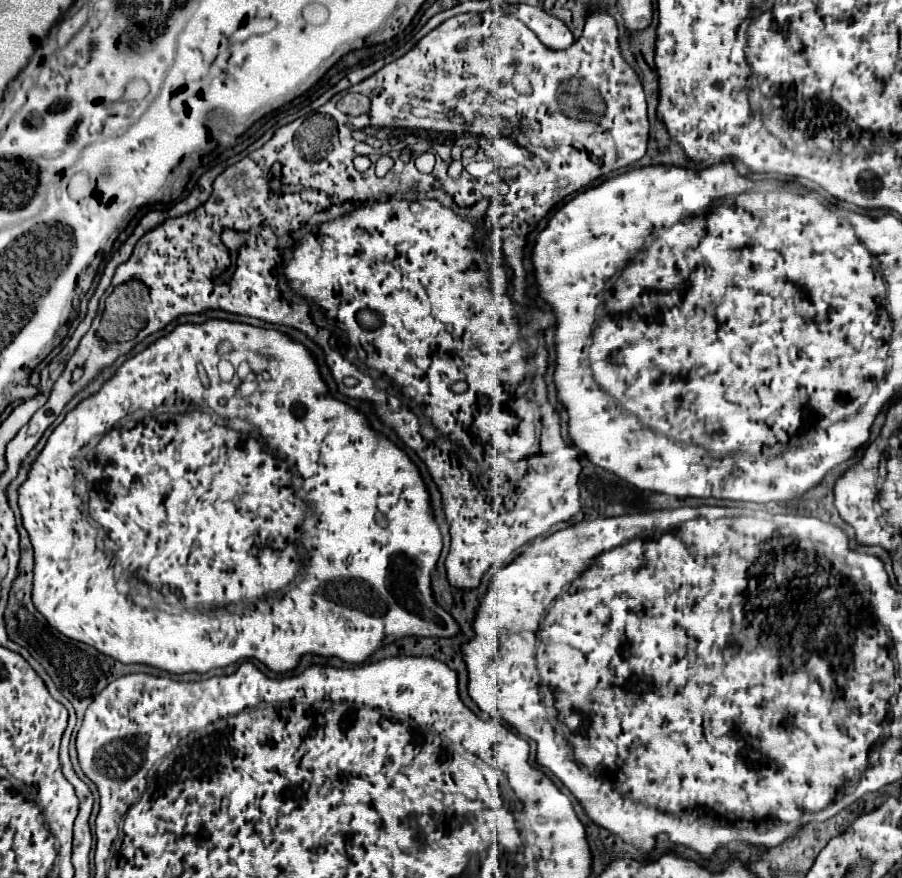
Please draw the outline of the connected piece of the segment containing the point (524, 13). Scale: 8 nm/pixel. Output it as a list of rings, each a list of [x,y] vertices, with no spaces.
[[[516,6],[512,8],[512,14],[520,18],[538,38],[544,46],[552,50],[566,50],[574,42],[572,32],[568,32],[568,26],[562,20],[556,20],[556,16],[548,14],[542,6]]]

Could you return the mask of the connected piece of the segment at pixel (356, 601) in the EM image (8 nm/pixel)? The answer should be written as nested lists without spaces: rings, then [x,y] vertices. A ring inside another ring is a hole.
[[[208,320],[200,326],[194,326],[194,324],[176,326],[168,336],[156,340],[144,352],[128,358],[120,366],[116,376],[100,388],[98,394],[94,394],[92,398],[86,398],[84,402],[80,402],[74,410],[70,410],[66,414],[66,418],[50,434],[46,448],[40,452],[40,456],[32,464],[28,480],[20,486],[18,494],[20,494],[18,502],[20,502],[22,522],[30,534],[30,542],[34,546],[34,558],[36,558],[34,590],[32,590],[34,606],[52,624],[52,628],[56,628],[64,636],[80,640],[84,644],[90,644],[98,652],[106,652],[106,656],[112,656],[114,660],[120,660],[124,664],[140,662],[140,664],[160,668],[164,672],[184,674],[184,672],[208,672],[212,668],[224,668],[238,660],[254,658],[254,660],[260,660],[262,664],[266,664],[274,672],[288,672],[298,664],[300,656],[304,656],[304,654],[336,656],[344,662],[360,664],[376,648],[380,648],[382,644],[394,642],[396,638],[402,638],[402,636],[452,638],[452,636],[460,634],[456,620],[442,608],[436,608],[434,598],[432,598],[430,574],[436,568],[436,562],[440,558],[442,536],[440,536],[438,524],[432,518],[428,492],[420,478],[418,468],[410,462],[410,458],[406,456],[404,450],[400,450],[398,446],[394,446],[392,442],[382,438],[378,432],[374,432],[360,412],[346,406],[344,402],[330,398],[326,384],[322,382],[322,378],[318,374],[318,366],[316,366],[312,354],[302,344],[292,342],[288,336],[284,336],[276,330],[266,330],[266,328],[246,326],[246,324],[232,324],[232,322],[224,322],[224,320]],[[224,340],[228,340],[232,344],[232,350],[228,354],[218,352],[220,342],[224,342]],[[220,360],[230,360],[234,364],[234,368],[238,368],[242,362],[248,362],[250,370],[252,370],[250,382],[258,384],[256,392],[252,392],[246,398],[236,398],[234,388],[230,384],[222,384],[218,380],[216,364]],[[178,402],[184,402],[184,404],[192,402],[192,406],[198,410],[192,410],[188,406],[188,410],[184,414],[178,414],[172,418],[168,414],[154,414],[160,406],[164,406],[164,404],[174,406]],[[206,412],[212,412],[216,416],[216,420],[238,418],[238,420],[252,424],[254,436],[264,438],[266,446],[270,446],[274,452],[280,452],[280,458],[284,458],[286,464],[290,464],[294,468],[294,476],[286,470],[284,462],[280,462],[276,456],[262,450],[260,440],[256,440],[254,436],[232,434],[232,430],[214,424],[210,414],[206,414]],[[90,440],[100,440],[100,442],[96,446],[94,464],[88,464],[86,478],[90,482],[98,484],[98,490],[94,494],[96,498],[90,496],[87,504],[83,505],[82,496],[77,492],[78,471],[74,474],[74,470],[76,470],[76,462],[80,458],[80,448],[84,448]],[[302,502],[306,504],[306,510],[314,512],[314,516],[318,520],[316,534],[312,538],[306,532],[302,532],[302,536],[298,532],[298,524],[302,522],[302,512],[304,512]],[[376,514],[382,514],[386,518],[386,526],[376,524]],[[100,528],[106,530],[106,538],[104,538],[106,548],[102,548],[104,552],[98,548]],[[304,556],[308,556],[310,562],[308,562],[308,566],[302,568],[302,574],[298,576],[298,560],[302,560],[302,564],[304,564]],[[116,562],[122,566],[122,574],[132,576],[132,582],[134,582],[132,592],[120,594],[116,590],[116,568],[114,568]]]

